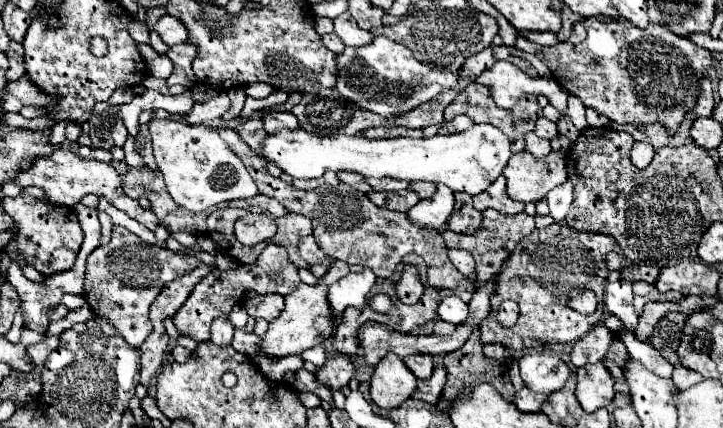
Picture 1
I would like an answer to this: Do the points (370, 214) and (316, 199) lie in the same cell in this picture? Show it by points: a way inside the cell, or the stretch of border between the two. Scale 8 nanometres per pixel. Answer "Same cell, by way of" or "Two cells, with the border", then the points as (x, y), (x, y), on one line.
Same cell, by way of (343, 216)

